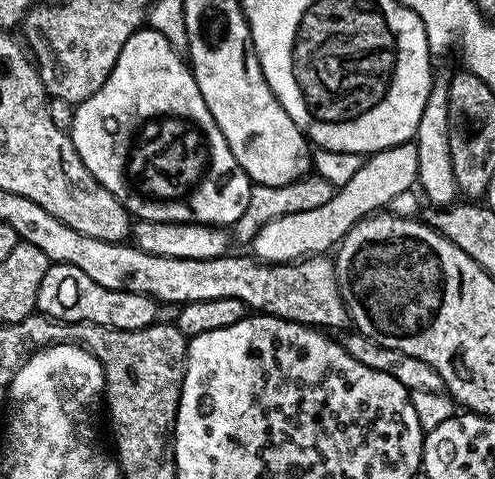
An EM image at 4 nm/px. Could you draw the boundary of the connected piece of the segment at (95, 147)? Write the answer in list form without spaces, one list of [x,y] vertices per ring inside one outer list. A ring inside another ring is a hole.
[[[150,27],[138,29],[131,36],[129,43],[121,47],[121,55],[105,83],[89,99],[75,105],[73,123],[69,130],[71,142],[75,144],[77,155],[89,167],[89,171],[100,181],[117,200],[122,201],[132,218],[140,221],[164,221],[165,223],[189,223],[196,221],[199,225],[217,225],[232,227],[247,213],[251,205],[251,189],[253,182],[249,175],[233,159],[233,151],[229,151],[229,143],[225,143],[225,135],[221,135],[221,127],[209,115],[209,107],[205,107],[205,99],[201,99],[201,91],[195,82],[188,62],[167,41],[165,35]],[[155,117],[155,125],[163,125],[163,129],[171,129],[171,141],[163,141],[163,145],[179,145],[171,157],[175,157],[175,177],[163,177],[163,201],[147,201],[139,189],[127,189],[130,181],[123,181],[129,172],[127,156],[133,153],[133,142],[136,140],[142,121],[151,121]]]

